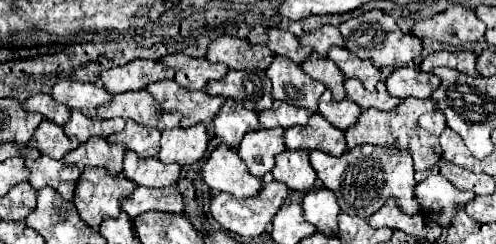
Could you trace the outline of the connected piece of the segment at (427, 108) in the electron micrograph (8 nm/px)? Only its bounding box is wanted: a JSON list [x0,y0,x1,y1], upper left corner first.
[346,98,446,172]

